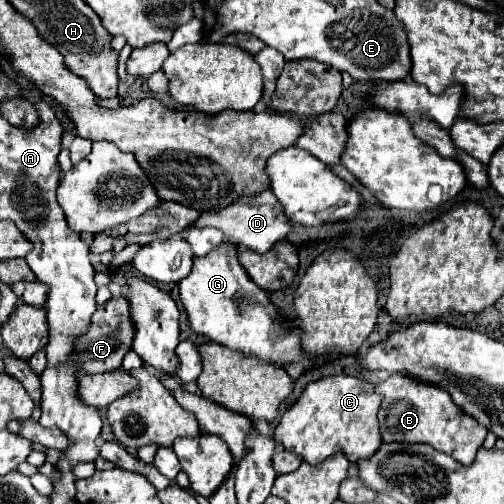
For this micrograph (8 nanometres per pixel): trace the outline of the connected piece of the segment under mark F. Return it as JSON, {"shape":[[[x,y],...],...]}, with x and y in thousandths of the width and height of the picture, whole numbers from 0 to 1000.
{"shape":[[[246,589],[218,593],[214,601],[198,605],[175,645],[175,657],[147,677],[147,708],[159,740],[210,740],[210,736],[230,736],[242,724],[246,704],[258,696],[266,673],[266,649],[258,645],[258,621]]]}

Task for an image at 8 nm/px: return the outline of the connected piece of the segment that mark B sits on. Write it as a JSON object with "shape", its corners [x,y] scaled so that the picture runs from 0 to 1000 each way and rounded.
{"shape":[[[782,740],[758,764],[746,764],[746,780],[758,784],[758,804],[750,815],[758,875],[849,879],[921,923],[933,923],[933,915],[940,915],[968,851],[921,819],[909,804],[901,804],[885,772],[841,756],[821,756],[798,740]]]}

